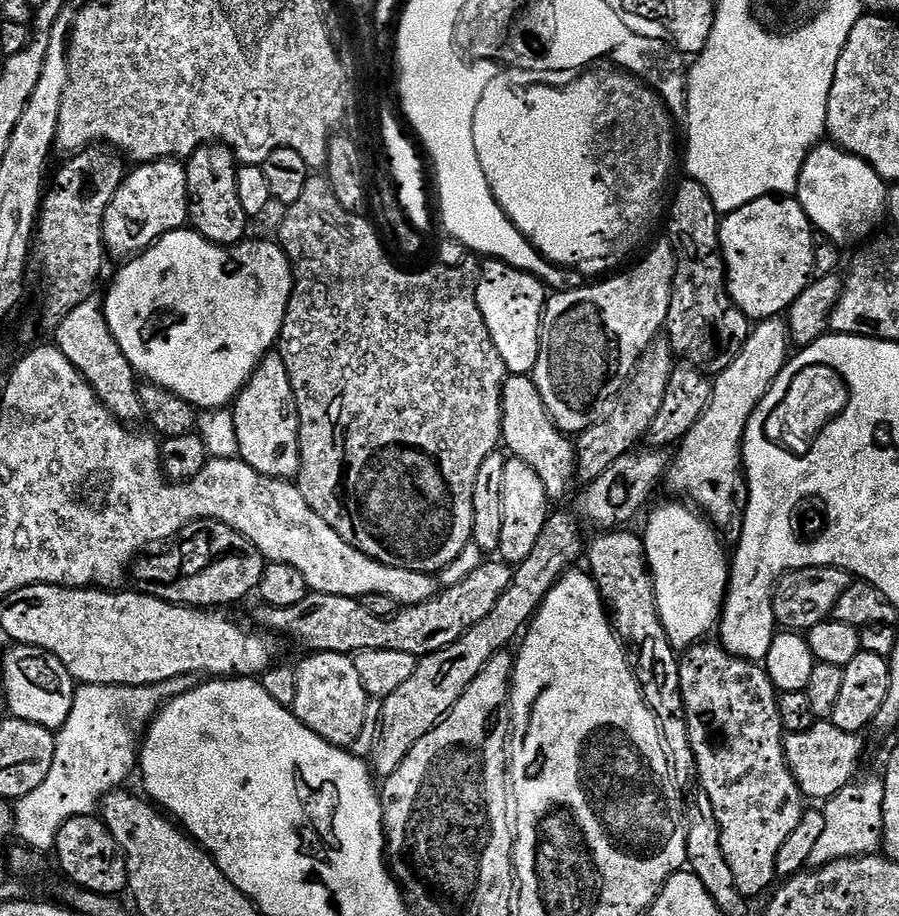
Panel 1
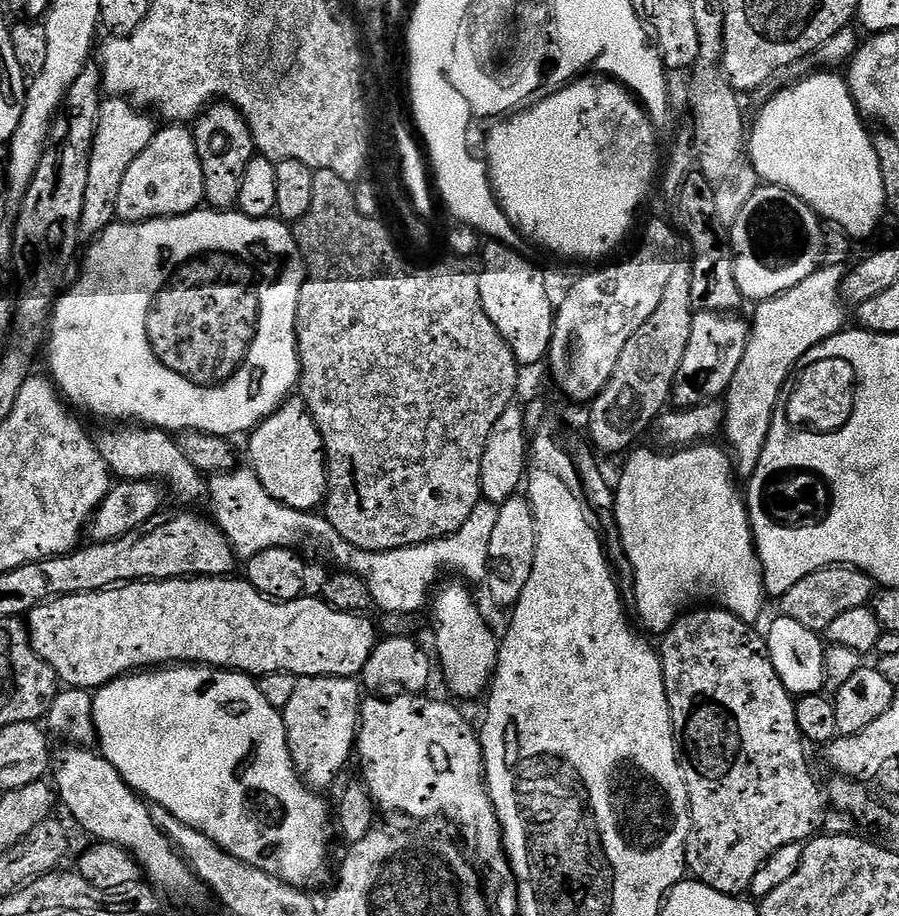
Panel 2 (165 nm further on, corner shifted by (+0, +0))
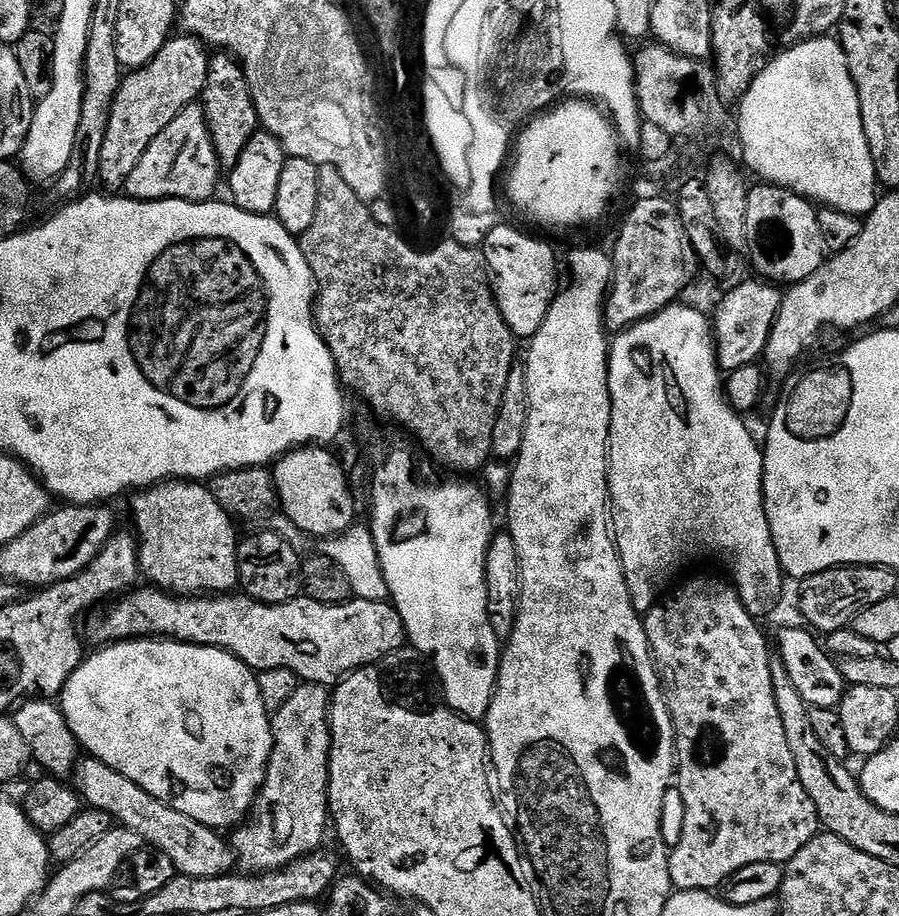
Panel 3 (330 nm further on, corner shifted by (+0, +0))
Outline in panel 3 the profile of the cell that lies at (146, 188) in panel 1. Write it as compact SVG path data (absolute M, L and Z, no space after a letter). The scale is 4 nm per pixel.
M199 103L186 106L142 154L128 179L127 195L134 200L188 200L202 204L213 199L216 187L222 184L220 160L216 157L214 142L206 126L204 109Z

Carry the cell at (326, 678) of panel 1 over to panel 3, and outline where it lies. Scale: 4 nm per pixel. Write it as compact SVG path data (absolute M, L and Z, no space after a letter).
M301 683L286 706L272 716L272 753L268 759L268 773L264 784L256 795L256 802L243 824L231 833L230 843L235 863L244 874L277 872L296 860L312 855L324 840L324 827L330 824L328 815L328 767L332 745L332 697L329 689L322 684Z

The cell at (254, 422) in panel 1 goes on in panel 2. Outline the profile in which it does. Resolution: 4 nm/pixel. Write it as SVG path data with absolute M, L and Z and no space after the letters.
M303 399L285 400L257 428L252 429L247 440L248 456L252 459L250 467L256 472L271 498L296 511L311 512L323 505L328 495L328 461L324 454L324 439Z

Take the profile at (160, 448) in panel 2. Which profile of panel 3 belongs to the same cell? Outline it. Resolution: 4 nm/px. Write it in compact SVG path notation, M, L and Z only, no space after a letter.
M171 479L137 491L131 500L140 550L140 575L151 587L185 598L232 594L240 588L238 524L218 506L211 487L191 480Z

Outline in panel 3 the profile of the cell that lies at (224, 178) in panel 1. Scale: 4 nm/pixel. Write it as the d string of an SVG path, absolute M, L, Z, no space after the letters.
M217 51L209 59L202 107L221 169L231 170L238 162L238 158L242 158L242 150L246 150L246 142L250 142L250 138L254 138L254 134L260 128L260 119L248 93L244 67L227 51Z

